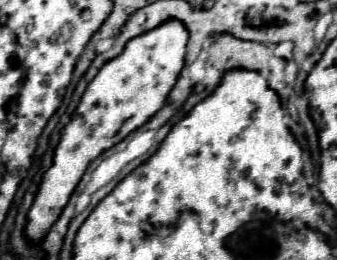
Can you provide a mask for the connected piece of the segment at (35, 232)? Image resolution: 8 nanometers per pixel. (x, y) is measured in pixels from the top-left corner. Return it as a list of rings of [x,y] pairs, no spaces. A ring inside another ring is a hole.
[[[177,19],[133,37],[125,45],[123,53],[107,61],[97,77],[87,85],[71,123],[63,129],[61,141],[55,149],[53,167],[43,175],[39,193],[27,215],[29,223],[25,231],[31,241],[41,241],[49,227],[57,221],[87,165],[103,151],[121,143],[129,133],[145,125],[165,105],[167,95],[183,69],[187,37],[187,29]]]

